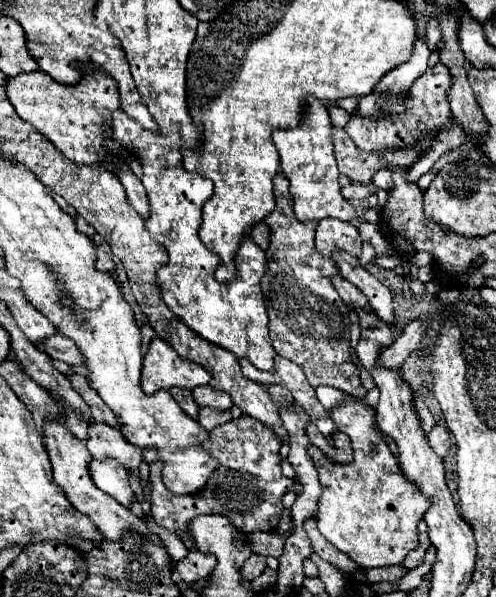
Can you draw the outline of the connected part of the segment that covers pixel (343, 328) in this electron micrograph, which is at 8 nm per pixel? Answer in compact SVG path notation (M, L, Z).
M282 173L274 177L274 195L276 195L276 209L264 219L264 223L270 229L270 249L266 251L268 271L260 281L264 303L268 309L268 319L270 319L272 345L280 357L300 365L314 387L330 385L350 393L352 397L364 397L366 389L360 383L360 373L352 361L352 351L350 351L350 321L348 321L350 309L340 299L340 295L336 293L330 281L330 277L340 275L340 269L332 259L328 261L322 255L316 255L314 249L316 223L300 223L296 215L292 215L292 195L288 191L288 179Z

